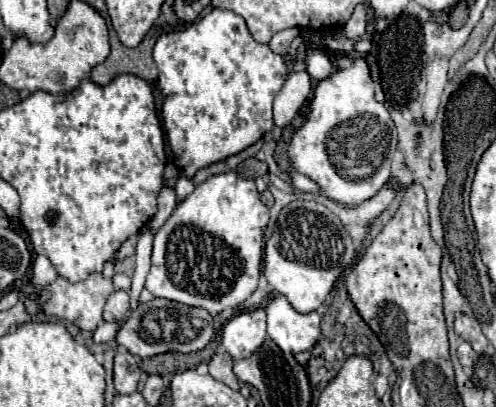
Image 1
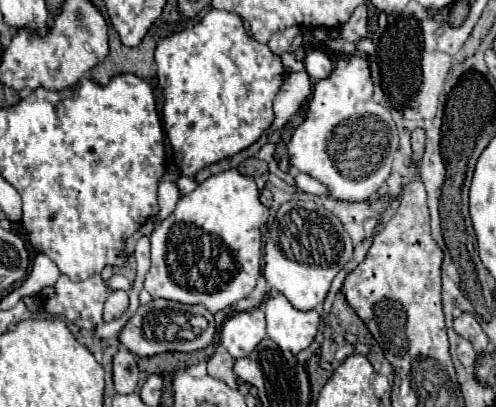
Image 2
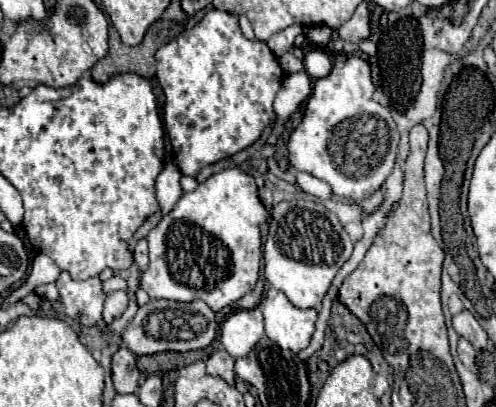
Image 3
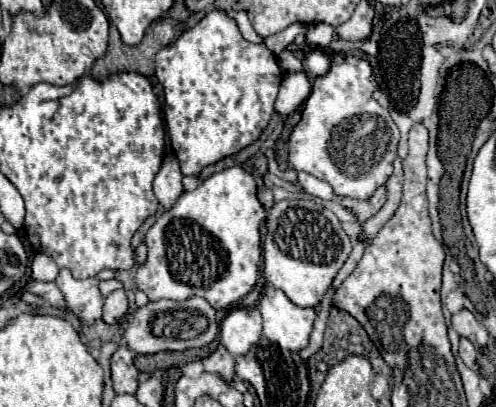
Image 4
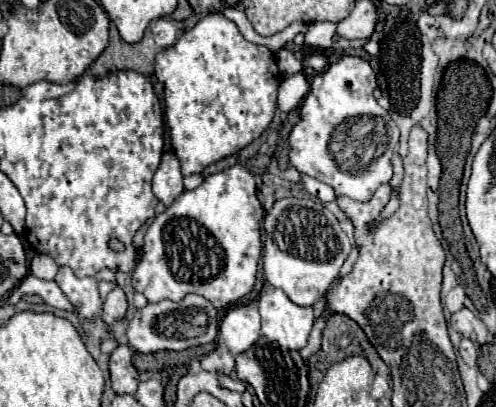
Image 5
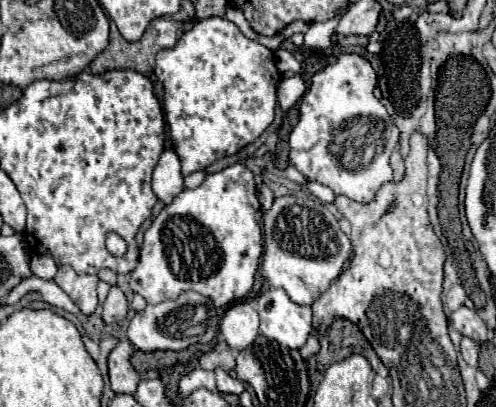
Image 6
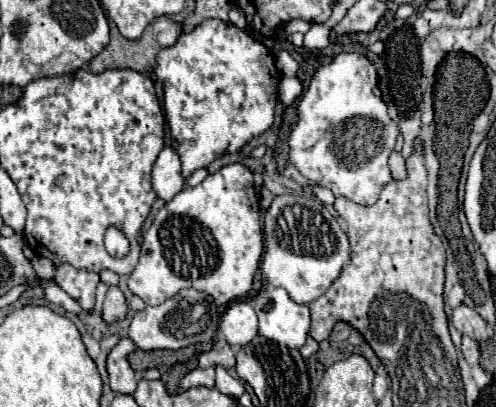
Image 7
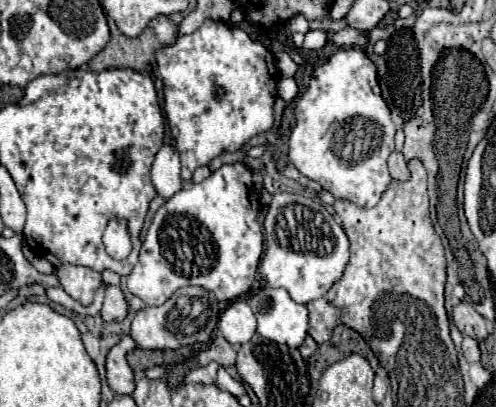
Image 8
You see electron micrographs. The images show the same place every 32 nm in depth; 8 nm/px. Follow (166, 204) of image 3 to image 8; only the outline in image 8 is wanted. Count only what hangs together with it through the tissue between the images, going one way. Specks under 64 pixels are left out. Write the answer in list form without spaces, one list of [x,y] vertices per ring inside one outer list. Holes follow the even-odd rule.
[[[162,146],[156,154],[152,164],[152,184],[164,200],[172,198],[182,188],[184,182],[180,178],[180,156],[176,148]]]

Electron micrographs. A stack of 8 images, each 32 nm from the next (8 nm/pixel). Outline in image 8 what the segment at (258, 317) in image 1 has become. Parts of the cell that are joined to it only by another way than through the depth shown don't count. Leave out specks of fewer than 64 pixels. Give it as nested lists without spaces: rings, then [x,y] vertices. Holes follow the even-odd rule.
[[[244,300],[232,302],[218,322],[218,332],[232,344],[240,346],[256,334],[256,316]]]

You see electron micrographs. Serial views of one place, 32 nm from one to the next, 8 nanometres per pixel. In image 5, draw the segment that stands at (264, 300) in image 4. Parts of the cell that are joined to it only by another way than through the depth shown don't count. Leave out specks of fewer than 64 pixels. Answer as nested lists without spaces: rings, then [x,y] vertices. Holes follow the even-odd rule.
[[[268,288],[258,298],[262,334],[288,350],[302,350],[308,342],[314,312],[296,306],[280,288]]]

